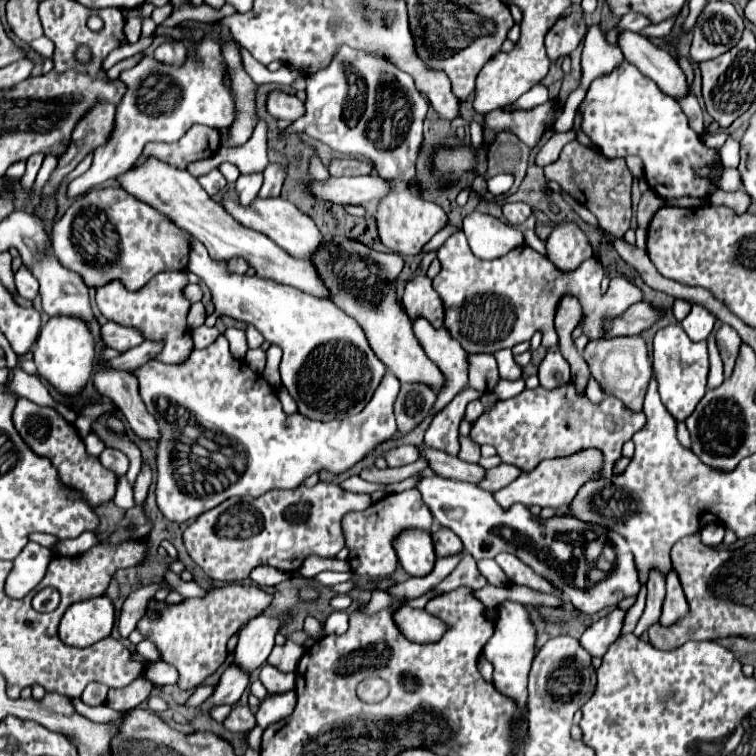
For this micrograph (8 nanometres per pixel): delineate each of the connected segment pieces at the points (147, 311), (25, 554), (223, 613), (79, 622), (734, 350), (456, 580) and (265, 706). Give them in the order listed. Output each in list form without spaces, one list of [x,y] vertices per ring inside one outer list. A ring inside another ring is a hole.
[[[165,271],[161,275],[155,275],[139,291],[127,291],[121,283],[115,281],[97,289],[95,303],[107,321],[141,331],[145,341],[161,341],[163,349],[157,353],[155,359],[161,363],[177,365],[177,363],[183,363],[183,359],[189,357],[193,351],[191,329],[187,325],[187,313],[191,303],[183,295],[183,289],[187,287],[187,283],[189,281],[185,271]]]
[[[27,543],[13,561],[13,568],[4,587],[6,594],[14,599],[22,599],[23,595],[33,591],[35,585],[45,577],[51,557],[53,553],[47,547]]]
[[[227,585],[209,589],[207,597],[203,599],[185,599],[179,605],[167,607],[163,603],[151,601],[147,615],[139,621],[139,629],[159,647],[163,661],[177,667],[179,687],[195,689],[223,665],[227,659],[227,641],[241,629],[243,623],[263,613],[271,599],[271,595],[253,585]],[[155,609],[161,611],[159,621],[149,619],[149,613]]]
[[[107,595],[73,603],[59,625],[59,637],[71,647],[91,647],[107,637],[115,623],[115,609]]]
[[[721,325],[715,333],[715,341],[717,341],[717,347],[719,347],[719,353],[721,353],[721,359],[723,359],[723,365],[725,365],[725,377],[729,377],[733,373],[733,367],[735,367],[735,359],[739,355],[739,347],[741,347],[741,337],[729,325]]]
[[[465,553],[465,557],[459,561],[459,565],[437,585],[439,591],[455,591],[457,587],[471,587],[471,589],[481,589],[487,583],[487,579],[479,573],[475,559]]]
[[[287,691],[283,695],[275,695],[275,697],[267,699],[267,701],[263,701],[261,707],[259,707],[259,711],[255,713],[259,727],[265,729],[271,723],[277,723],[277,721],[285,719],[289,713],[293,713],[295,701],[297,701],[295,691]]]

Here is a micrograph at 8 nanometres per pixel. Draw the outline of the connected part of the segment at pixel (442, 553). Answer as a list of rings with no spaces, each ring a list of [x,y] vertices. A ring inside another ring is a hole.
[[[441,527],[437,533],[433,533],[433,545],[435,545],[437,557],[449,557],[449,555],[457,555],[463,551],[461,539],[445,527]]]

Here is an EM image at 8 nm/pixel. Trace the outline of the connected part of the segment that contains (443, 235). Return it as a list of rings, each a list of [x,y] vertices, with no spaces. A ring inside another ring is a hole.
[[[447,225],[440,232],[433,236],[433,238],[423,247],[423,252],[437,250],[455,231],[460,230],[457,227]]]

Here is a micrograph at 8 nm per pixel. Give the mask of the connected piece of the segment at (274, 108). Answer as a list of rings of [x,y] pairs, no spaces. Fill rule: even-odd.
[[[273,91],[267,99],[267,111],[277,119],[299,119],[305,115],[305,107],[297,95],[287,95],[281,91]]]

